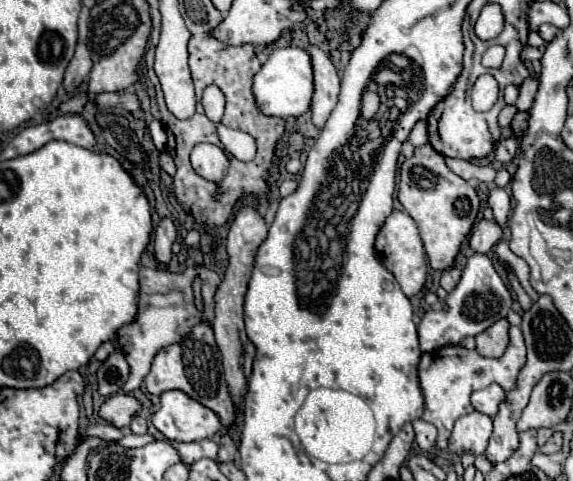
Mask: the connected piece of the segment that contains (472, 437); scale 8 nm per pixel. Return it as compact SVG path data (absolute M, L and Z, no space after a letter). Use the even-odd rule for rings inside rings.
M472 411L454 423L454 431L448 439L448 449L456 455L482 455L488 445L488 437L492 433L492 419L488 415L480 415Z

